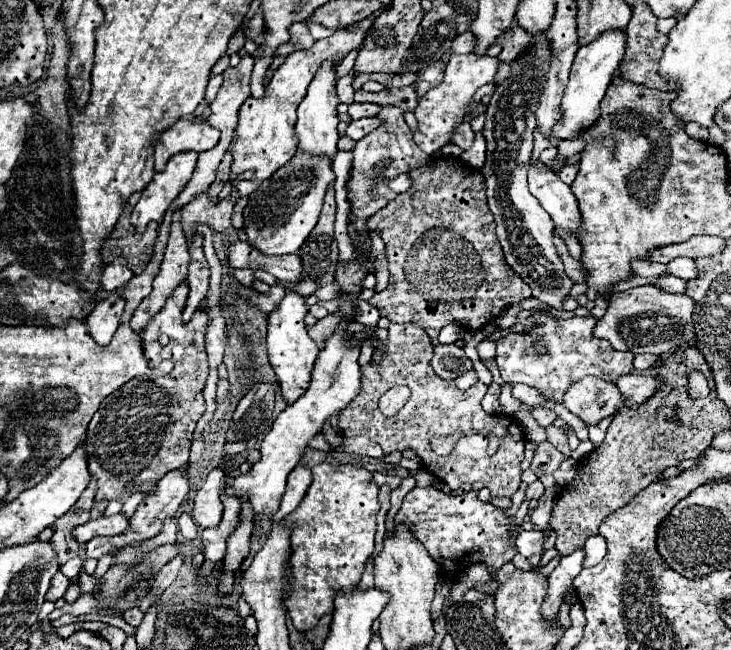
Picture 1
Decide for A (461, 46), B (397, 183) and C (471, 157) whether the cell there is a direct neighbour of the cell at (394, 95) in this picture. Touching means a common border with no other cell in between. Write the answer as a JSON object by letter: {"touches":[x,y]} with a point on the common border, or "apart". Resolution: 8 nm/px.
{"A":"apart","B":"apart","C":"apart"}

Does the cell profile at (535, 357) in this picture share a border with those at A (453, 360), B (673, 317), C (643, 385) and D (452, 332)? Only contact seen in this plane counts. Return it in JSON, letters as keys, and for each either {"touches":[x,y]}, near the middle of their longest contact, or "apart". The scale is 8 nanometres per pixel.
{"A":"apart","B":{"touches":[609,341]},"C":{"touches":[621,375]},"D":"apart"}

